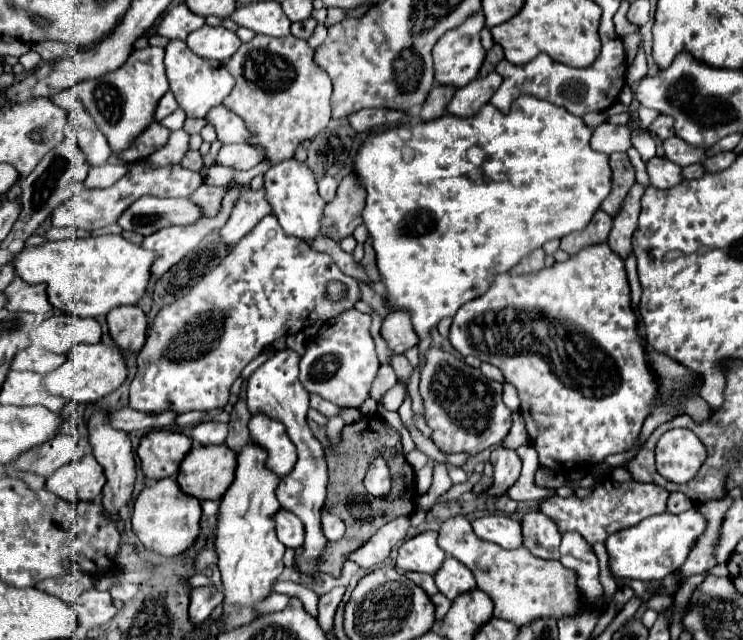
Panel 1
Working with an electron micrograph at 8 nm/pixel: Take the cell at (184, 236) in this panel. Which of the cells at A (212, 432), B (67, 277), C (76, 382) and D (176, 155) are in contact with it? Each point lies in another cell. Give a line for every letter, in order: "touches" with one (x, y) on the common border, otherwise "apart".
A: apart
B: touches (153, 257)
C: apart
D: apart

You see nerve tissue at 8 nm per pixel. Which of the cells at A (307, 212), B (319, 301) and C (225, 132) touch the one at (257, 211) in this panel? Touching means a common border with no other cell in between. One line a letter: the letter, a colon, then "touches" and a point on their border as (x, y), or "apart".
A: touches (266, 200)
B: touches (250, 231)
C: apart

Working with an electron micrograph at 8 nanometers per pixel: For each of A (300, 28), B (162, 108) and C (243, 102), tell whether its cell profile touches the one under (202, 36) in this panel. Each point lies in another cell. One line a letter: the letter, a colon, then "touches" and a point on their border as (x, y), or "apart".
A: apart
B: apart
C: touches (233, 53)

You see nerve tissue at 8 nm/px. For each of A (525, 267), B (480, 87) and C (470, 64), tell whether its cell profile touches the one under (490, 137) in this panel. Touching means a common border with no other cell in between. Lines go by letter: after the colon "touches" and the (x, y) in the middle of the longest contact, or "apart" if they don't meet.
A: touches (524, 256)
B: touches (469, 115)
C: apart

